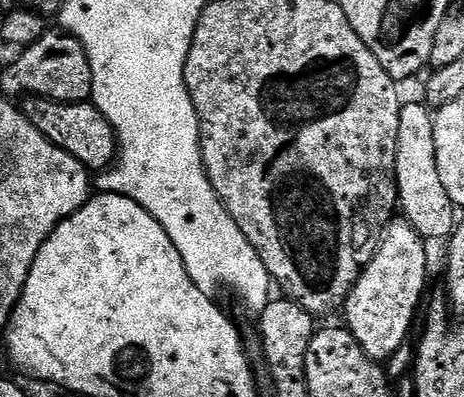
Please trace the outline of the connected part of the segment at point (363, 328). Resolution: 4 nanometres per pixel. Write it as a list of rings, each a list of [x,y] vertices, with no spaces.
[[[404,218],[391,219],[378,242],[378,249],[360,274],[345,302],[345,327],[360,342],[364,354],[379,362],[389,361],[402,344],[407,343],[414,315],[426,292],[427,241]]]

